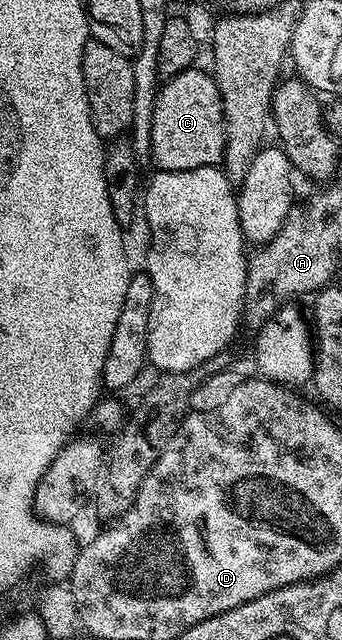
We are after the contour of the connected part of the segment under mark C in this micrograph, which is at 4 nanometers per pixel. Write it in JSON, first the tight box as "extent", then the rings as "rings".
{"extent":[149,66,226,171],"rings":[[[192,66],[179,75],[169,76],[158,88],[151,119],[149,158],[159,171],[218,167],[222,162],[226,134],[220,89],[209,70],[198,70],[197,66]]]}

